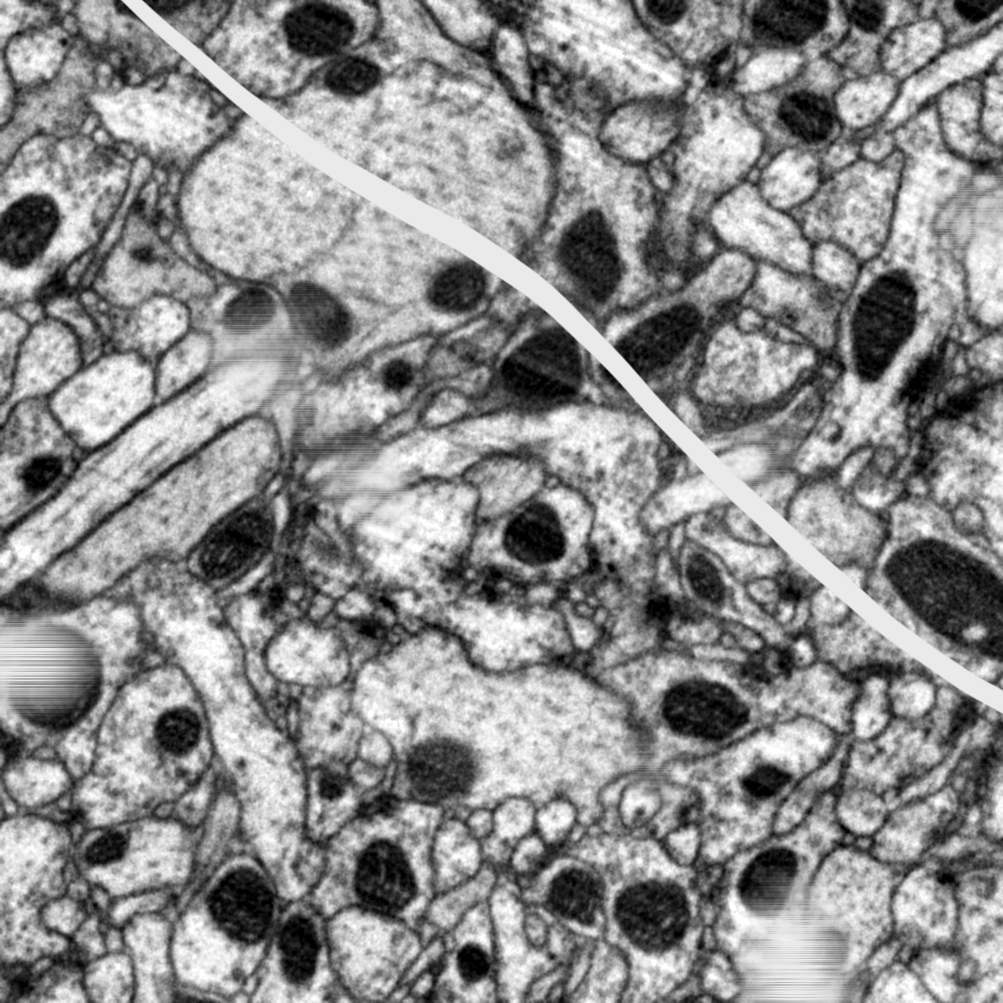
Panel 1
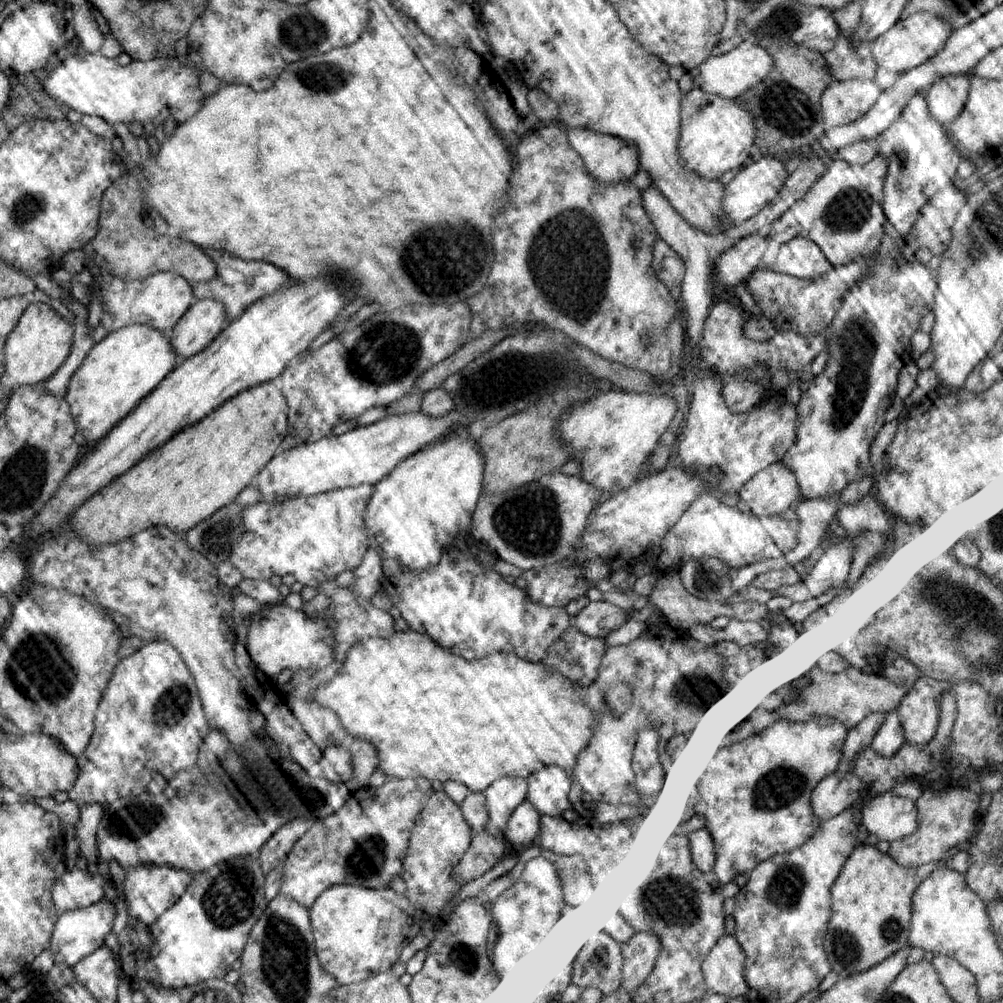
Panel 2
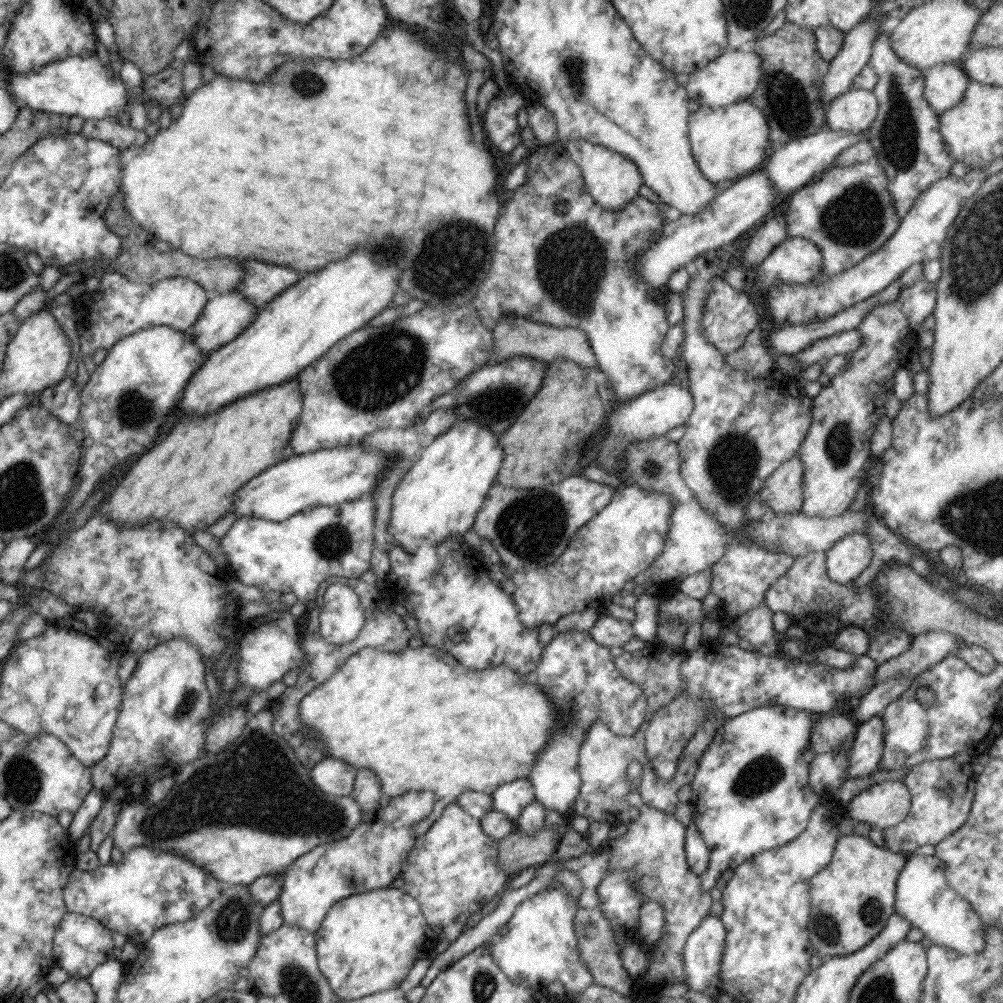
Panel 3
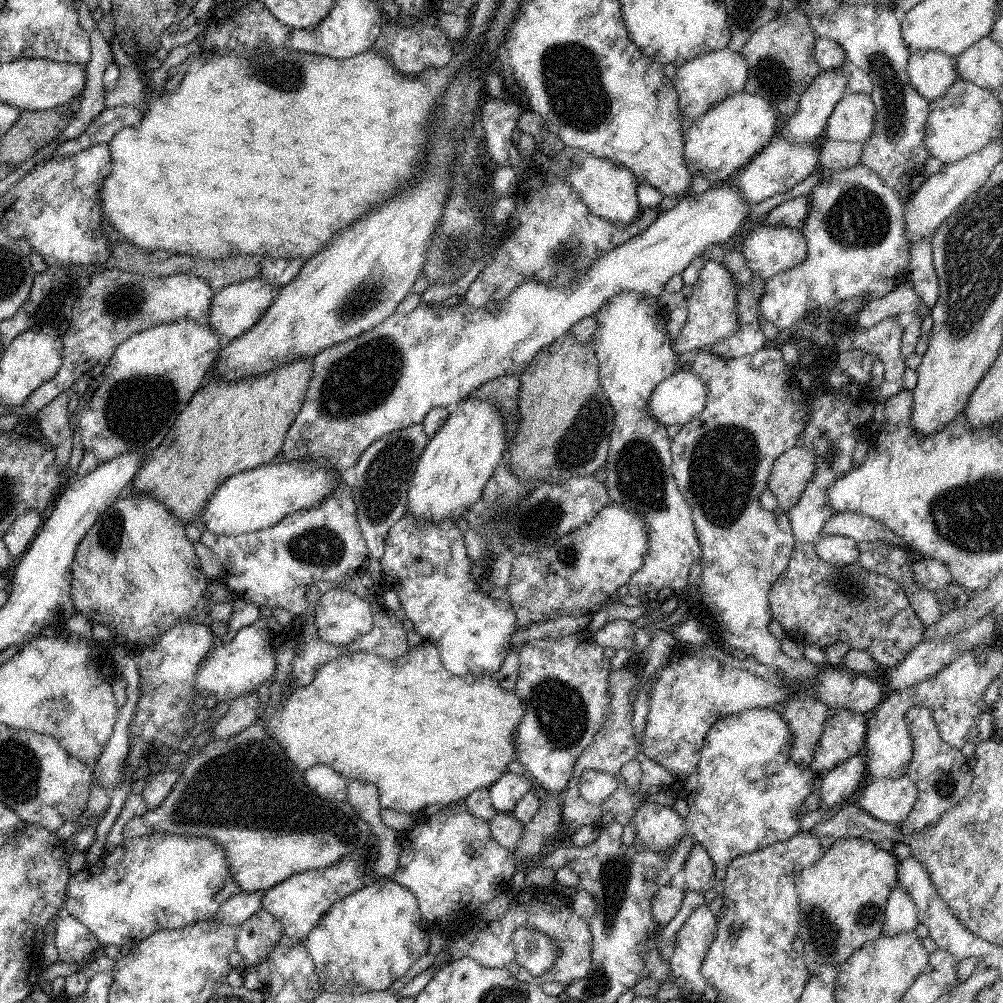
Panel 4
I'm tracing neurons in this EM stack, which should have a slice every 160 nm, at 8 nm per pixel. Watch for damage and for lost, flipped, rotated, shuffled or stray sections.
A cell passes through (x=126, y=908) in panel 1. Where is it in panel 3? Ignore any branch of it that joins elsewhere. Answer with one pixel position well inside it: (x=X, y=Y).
(x=82, y=943)

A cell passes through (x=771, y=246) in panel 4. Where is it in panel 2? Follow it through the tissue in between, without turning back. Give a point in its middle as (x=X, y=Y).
(x=803, y=259)

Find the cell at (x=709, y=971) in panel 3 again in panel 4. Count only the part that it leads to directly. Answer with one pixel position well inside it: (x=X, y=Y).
(x=694, y=938)

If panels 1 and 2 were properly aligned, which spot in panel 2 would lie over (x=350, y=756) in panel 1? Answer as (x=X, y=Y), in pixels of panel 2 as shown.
(x=344, y=741)

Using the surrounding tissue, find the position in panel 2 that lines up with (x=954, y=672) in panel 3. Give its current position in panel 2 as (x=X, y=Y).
(x=965, y=682)

